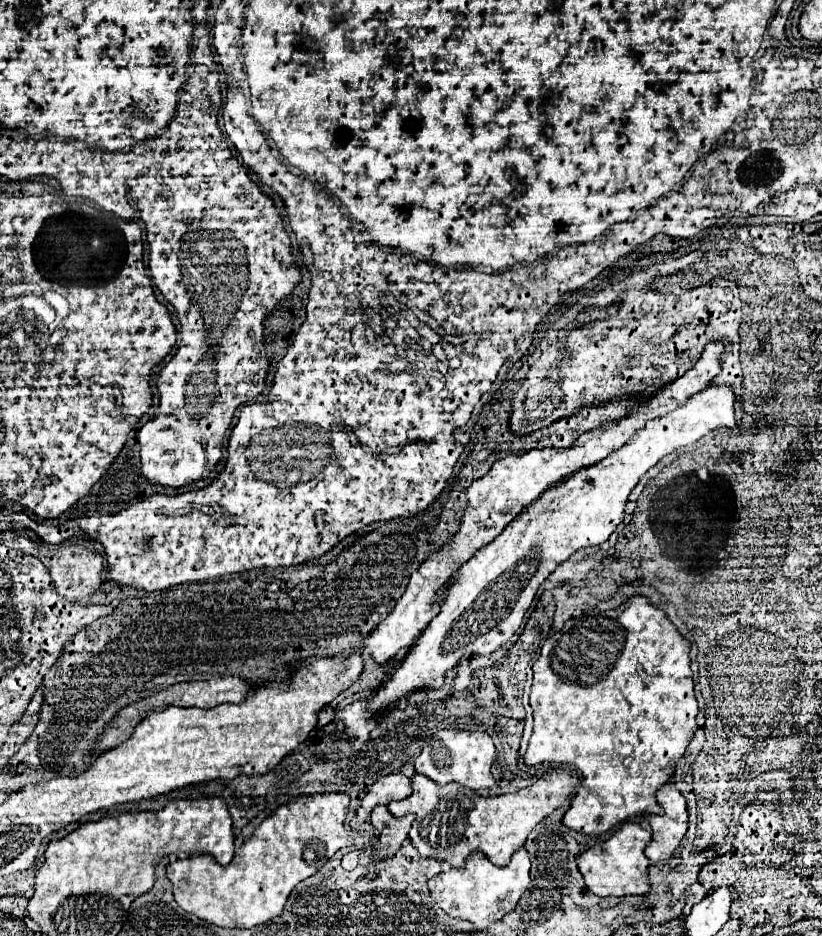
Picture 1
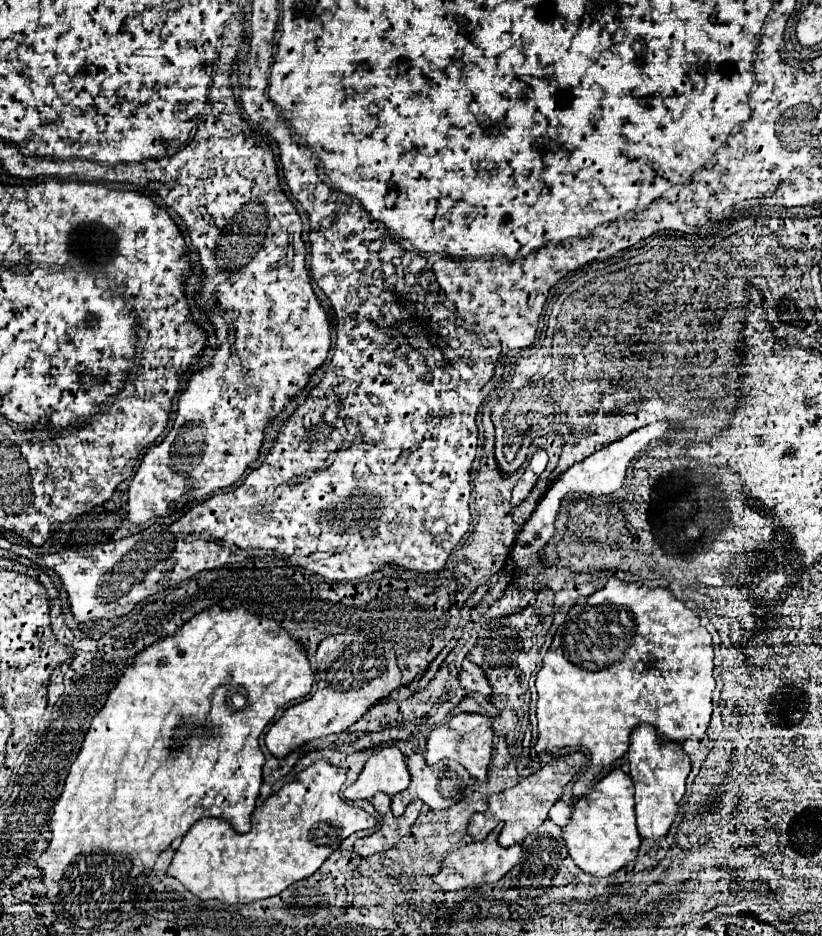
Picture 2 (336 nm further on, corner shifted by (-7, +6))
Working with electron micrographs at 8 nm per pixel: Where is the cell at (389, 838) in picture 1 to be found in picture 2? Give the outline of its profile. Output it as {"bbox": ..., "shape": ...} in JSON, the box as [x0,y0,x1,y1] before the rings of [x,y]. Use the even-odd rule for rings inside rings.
{"bbox":[354,792,422,857],"shape":[[[382,792],[376,794],[372,798],[372,806],[380,814],[382,822],[380,822],[380,830],[378,832],[371,836],[360,838],[354,843],[354,852],[362,857],[390,850],[412,828],[412,824],[416,822],[416,818],[420,814],[422,802],[420,800],[410,802],[410,806],[406,808],[406,812],[400,818],[396,818],[392,814],[392,810],[390,810],[390,796],[388,794],[382,794]]]}

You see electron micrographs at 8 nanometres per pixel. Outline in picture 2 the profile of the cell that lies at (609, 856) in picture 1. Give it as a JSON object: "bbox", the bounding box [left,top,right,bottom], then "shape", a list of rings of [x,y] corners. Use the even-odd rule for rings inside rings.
{"bbox":[562,768,640,878],"shape":[[[614,768],[600,782],[596,782],[590,792],[574,802],[570,822],[562,828],[562,838],[576,866],[596,878],[610,876],[628,862],[636,860],[640,834],[636,830],[632,778],[622,768]]]}

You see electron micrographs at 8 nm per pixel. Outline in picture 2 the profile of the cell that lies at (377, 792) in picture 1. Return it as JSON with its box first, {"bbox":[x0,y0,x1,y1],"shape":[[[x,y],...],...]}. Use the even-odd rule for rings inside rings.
{"bbox":[344,746,410,800],"shape":[[[396,746],[374,752],[364,764],[358,780],[344,790],[346,800],[370,800],[376,792],[394,796],[406,790],[410,774],[406,768],[406,756]]]}

